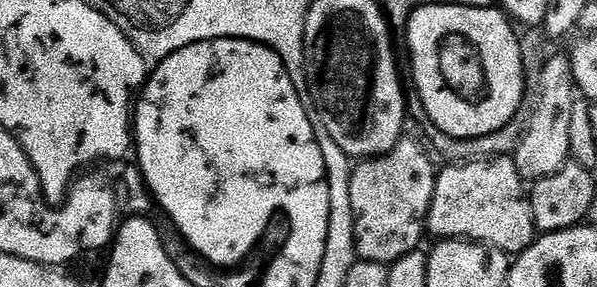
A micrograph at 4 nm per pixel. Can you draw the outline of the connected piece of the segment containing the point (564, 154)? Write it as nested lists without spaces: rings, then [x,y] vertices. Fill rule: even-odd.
[[[555,52],[549,55],[538,81],[541,82],[537,85],[537,102],[533,105],[533,114],[521,133],[517,150],[511,153],[521,180],[526,183],[547,179],[547,175],[555,175],[555,171],[571,161],[571,107],[575,100],[572,60],[566,54],[565,57]]]

